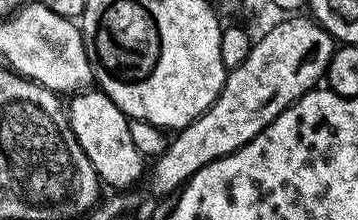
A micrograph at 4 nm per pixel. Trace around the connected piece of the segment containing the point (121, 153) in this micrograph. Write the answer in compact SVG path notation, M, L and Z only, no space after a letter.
M87 89L79 91L66 107L66 116L70 122L76 141L80 141L80 149L92 161L92 169L96 169L99 180L110 189L130 189L130 186L142 175L144 157L140 149L132 141L130 119L102 91Z

